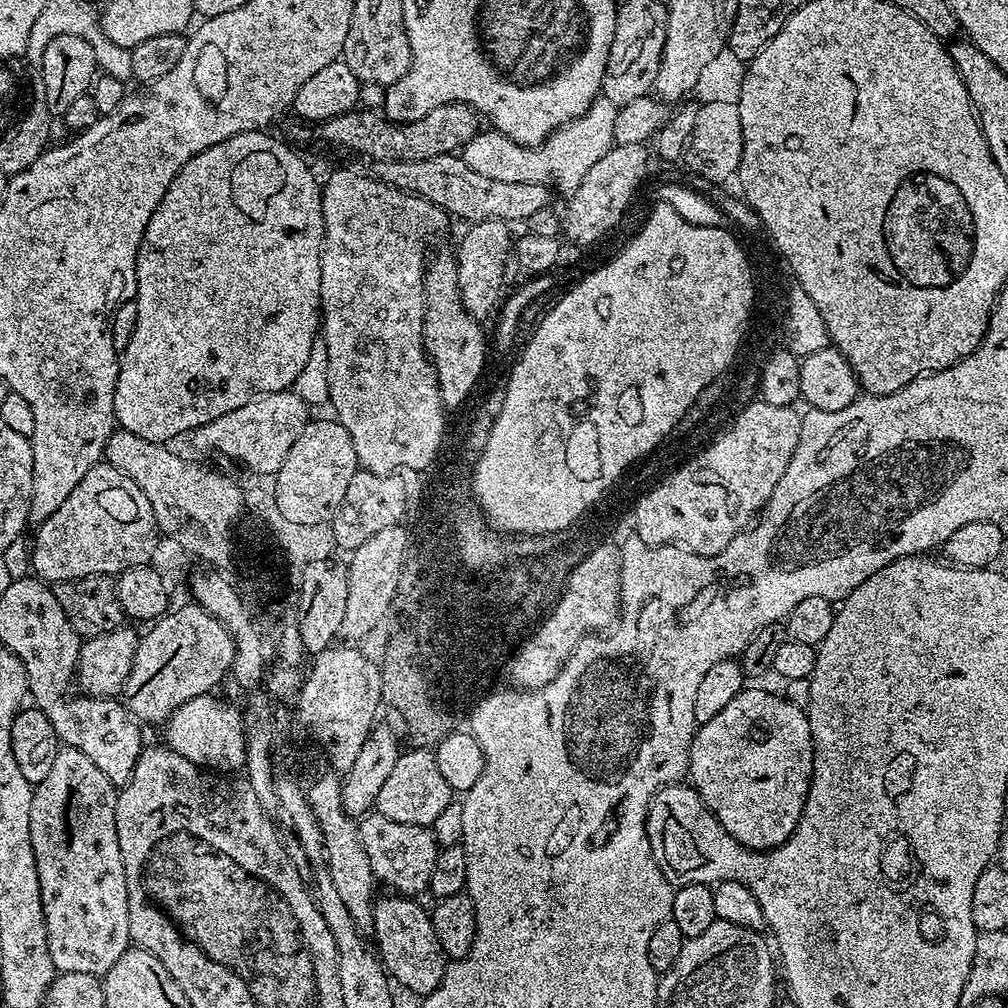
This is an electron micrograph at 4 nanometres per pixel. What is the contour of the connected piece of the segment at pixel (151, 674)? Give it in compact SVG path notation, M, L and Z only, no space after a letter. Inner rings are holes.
M187 602L180 609L169 611L151 625L148 633L141 635L136 642L136 653L130 674L124 683L122 703L127 708L133 720L141 725L163 725L172 713L178 711L186 702L199 696L207 696L213 691L212 687L223 676L227 677L232 671L234 662L234 642L231 634L220 622L206 610L202 610L195 602Z

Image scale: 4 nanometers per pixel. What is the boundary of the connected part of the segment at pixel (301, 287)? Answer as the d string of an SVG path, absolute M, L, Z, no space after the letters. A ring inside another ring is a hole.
M257 130L255 132L239 132L236 136L226 138L222 142L218 142L214 146L210 146L206 150L202 150L198 154L194 154L187 162L180 167L178 174L174 178L174 182L170 182L170 186L166 190L166 194L162 198L162 202L154 210L154 214L150 218L150 222L144 231L144 237L140 243L140 249L136 255L136 295L134 303L136 303L136 321L132 324L132 333L128 336L128 345L123 345L122 351L119 353L120 373L116 379L116 389L114 390L114 410L116 411L117 425L123 431L130 434L138 434L138 438L146 438L155 444L172 442L175 436L191 434L197 428L201 428L204 424L214 422L214 418L222 418L226 414L230 414L234 410L238 410L238 406L246 406L246 402L250 402L256 396L262 396L266 392L283 392L291 389L295 385L298 374L302 374L302 366L306 366L306 362L310 362L310 350L318 343L318 329L321 327L320 322L320 243L324 237L324 219L321 217L320 193L321 185L316 184L316 176L308 169L308 164L299 156L295 147L289 146L283 139L275 140L272 136L267 136L267 131Z

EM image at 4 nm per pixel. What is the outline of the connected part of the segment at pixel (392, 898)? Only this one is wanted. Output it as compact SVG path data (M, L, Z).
M384 895L388 896L381 900L379 897L372 909L372 931L378 959L385 973L395 983L397 980L406 991L417 992L420 998L429 996L442 982L446 967L446 957L438 946L429 909L424 909L422 905L416 904L420 902L407 896Z

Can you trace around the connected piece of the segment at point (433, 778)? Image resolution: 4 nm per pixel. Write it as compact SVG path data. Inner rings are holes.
M416 748L413 752L401 751L400 757L394 762L394 770L390 770L390 778L386 778L382 790L378 790L374 808L386 818L390 818L390 822L428 828L453 800L452 787L438 770L435 751L428 749L427 752L424 748Z

